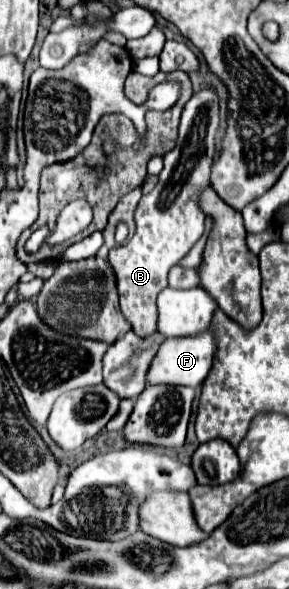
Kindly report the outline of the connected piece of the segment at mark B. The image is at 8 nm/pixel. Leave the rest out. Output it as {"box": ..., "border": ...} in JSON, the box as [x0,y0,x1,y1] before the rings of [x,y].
{"box":[108,91,218,337],"border":[[[200,91],[190,97],[190,101],[182,109],[180,127],[178,127],[178,141],[172,151],[164,155],[164,169],[160,171],[160,179],[156,187],[144,195],[136,209],[136,233],[134,237],[116,249],[110,249],[108,263],[116,273],[116,287],[120,295],[120,311],[126,321],[132,325],[132,331],[138,337],[148,337],[156,333],[156,297],[158,293],[168,287],[168,271],[194,247],[194,243],[204,233],[204,213],[198,209],[198,197],[202,187],[210,183],[210,167],[214,161],[214,137],[218,133],[218,97],[212,91]]]}

